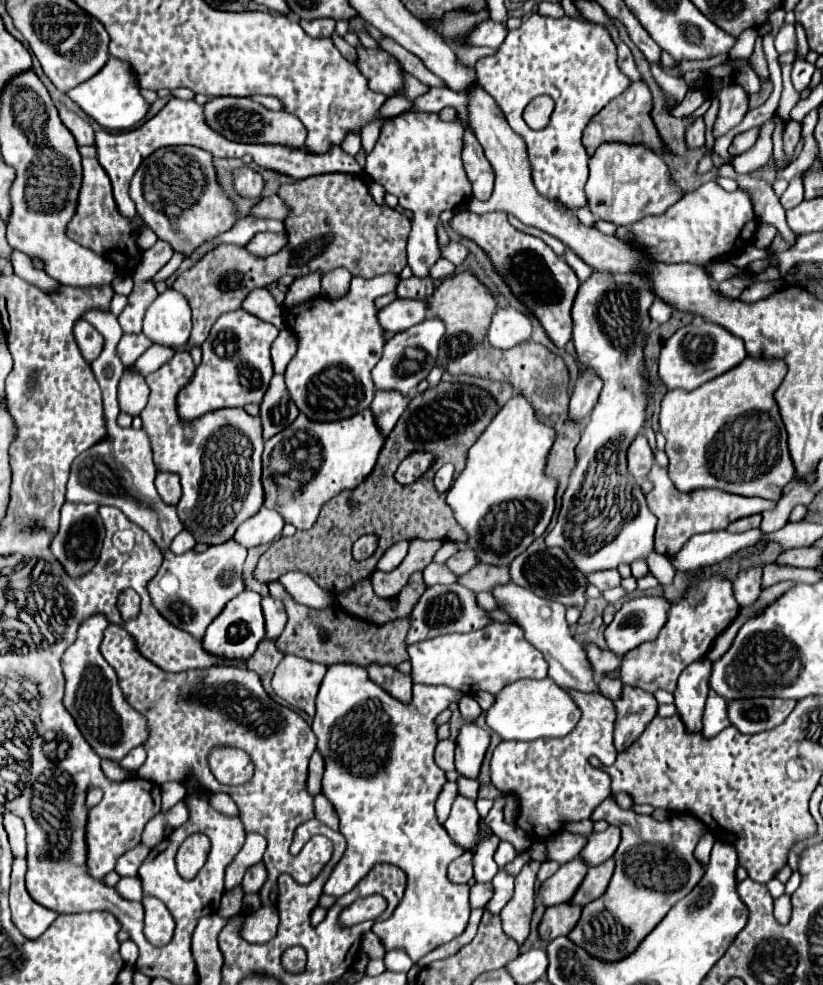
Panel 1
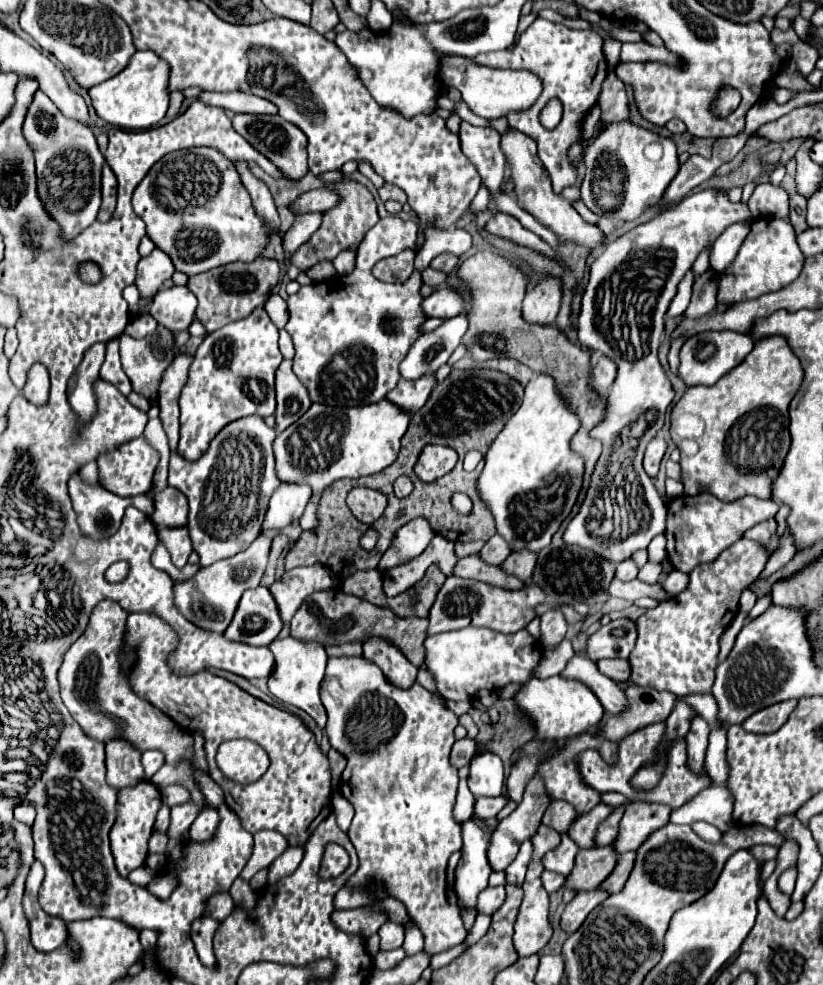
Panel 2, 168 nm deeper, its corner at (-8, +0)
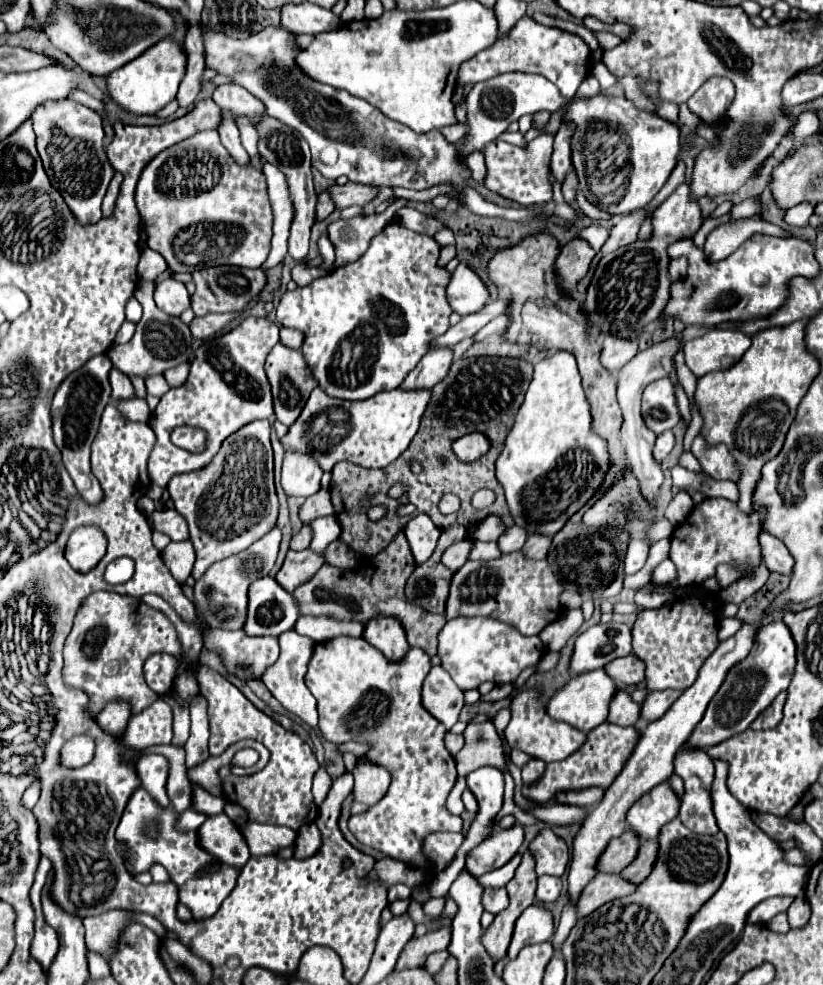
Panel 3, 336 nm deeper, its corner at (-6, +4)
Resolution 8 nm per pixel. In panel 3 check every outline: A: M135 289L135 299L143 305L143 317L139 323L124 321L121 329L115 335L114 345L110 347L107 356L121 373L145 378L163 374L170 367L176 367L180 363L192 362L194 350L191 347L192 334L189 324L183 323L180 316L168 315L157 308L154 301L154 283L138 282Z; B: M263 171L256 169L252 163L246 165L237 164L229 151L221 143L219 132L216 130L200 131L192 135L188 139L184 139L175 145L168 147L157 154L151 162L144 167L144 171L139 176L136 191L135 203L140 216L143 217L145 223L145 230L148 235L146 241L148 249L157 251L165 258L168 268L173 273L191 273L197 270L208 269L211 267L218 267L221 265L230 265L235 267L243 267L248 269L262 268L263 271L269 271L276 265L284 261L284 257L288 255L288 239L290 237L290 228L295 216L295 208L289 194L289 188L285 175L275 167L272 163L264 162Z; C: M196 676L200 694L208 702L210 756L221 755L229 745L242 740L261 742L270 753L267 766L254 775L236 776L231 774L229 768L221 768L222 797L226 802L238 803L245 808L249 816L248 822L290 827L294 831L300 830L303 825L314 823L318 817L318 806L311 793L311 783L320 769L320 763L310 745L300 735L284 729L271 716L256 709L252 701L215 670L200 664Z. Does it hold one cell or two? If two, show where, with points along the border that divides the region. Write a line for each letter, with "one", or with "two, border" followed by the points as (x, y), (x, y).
A: two, border (136, 324), (132, 336), (126, 342), (114, 344)
B: two, border (263, 171), (273, 223), (271, 245), (262, 267)
C: one

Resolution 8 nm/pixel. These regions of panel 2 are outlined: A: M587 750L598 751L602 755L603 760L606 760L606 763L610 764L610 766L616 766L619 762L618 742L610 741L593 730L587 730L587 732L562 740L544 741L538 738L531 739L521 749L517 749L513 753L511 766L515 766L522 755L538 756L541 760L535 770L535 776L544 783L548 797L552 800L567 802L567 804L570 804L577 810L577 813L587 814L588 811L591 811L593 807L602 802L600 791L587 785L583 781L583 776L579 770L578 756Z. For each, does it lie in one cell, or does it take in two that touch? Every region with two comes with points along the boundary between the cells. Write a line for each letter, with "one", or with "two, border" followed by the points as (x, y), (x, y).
A: one

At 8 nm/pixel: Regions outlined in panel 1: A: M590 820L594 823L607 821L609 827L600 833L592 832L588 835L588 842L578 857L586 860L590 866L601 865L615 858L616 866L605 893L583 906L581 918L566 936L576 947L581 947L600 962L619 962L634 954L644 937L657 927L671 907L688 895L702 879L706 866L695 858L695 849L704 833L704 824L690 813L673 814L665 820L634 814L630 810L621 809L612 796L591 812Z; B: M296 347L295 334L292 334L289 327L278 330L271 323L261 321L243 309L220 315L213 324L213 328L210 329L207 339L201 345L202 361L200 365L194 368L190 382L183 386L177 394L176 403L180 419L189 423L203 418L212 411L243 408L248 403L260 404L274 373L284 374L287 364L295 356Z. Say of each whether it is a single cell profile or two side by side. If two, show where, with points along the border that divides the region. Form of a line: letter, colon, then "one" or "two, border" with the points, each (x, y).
A: two, border (609, 824), (615, 823), (621, 829), (620, 841), (613, 853), (614, 857)
B: two, border (279, 330), (269, 347), (274, 372)

